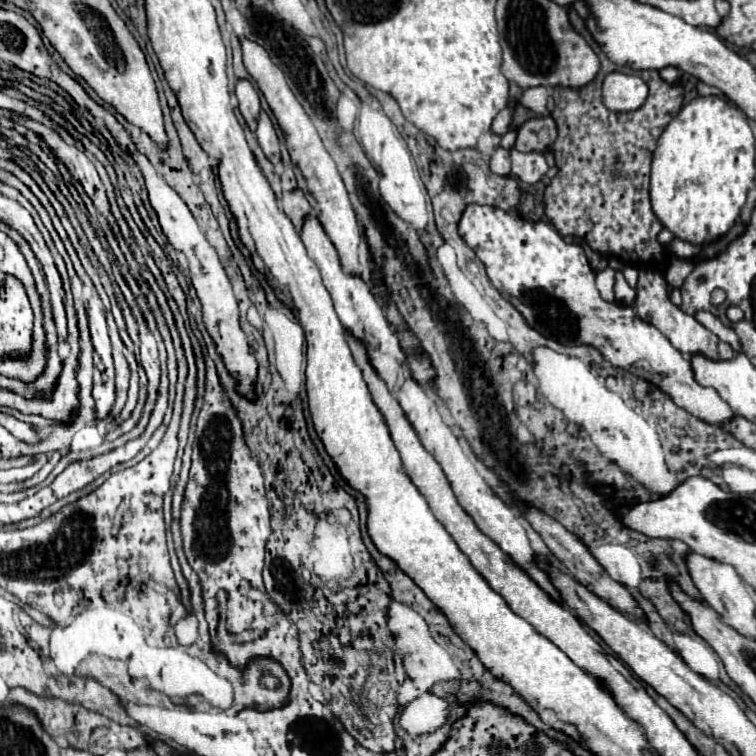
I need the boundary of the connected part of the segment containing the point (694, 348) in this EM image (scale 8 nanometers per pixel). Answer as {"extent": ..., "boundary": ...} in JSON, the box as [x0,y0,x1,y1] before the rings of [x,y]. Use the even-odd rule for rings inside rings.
{"extent":[635,270,733,360],"boundary":[[[641,270],[639,272],[639,282],[637,282],[637,298],[635,298],[635,310],[639,314],[639,318],[643,318],[645,322],[657,326],[667,338],[669,342],[679,350],[683,352],[685,356],[691,356],[691,354],[705,354],[707,358],[715,358],[715,360],[729,360],[733,356],[733,350],[729,344],[725,342],[719,342],[717,336],[707,330],[703,324],[699,324],[693,316],[685,314],[683,310],[679,310],[679,306],[675,306],[669,296],[667,296],[667,282],[663,278],[663,272],[659,270]]]}

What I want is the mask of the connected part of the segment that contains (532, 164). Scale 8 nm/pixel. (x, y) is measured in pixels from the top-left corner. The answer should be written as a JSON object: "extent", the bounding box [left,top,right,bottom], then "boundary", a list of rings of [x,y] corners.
{"extent":[509,148,547,184],"boundary":[[[515,148],[509,150],[511,154],[511,166],[513,166],[513,176],[519,178],[525,184],[535,184],[541,180],[541,176],[547,172],[547,162],[545,156],[539,152],[529,152],[523,154]]]}

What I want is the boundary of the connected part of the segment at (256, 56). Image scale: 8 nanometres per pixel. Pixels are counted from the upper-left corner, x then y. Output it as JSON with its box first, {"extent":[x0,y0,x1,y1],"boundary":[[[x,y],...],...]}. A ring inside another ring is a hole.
{"extent":[243,40,361,276],"boundary":[[[243,40],[243,64],[247,68],[247,72],[251,74],[251,78],[257,82],[261,94],[265,96],[273,116],[277,118],[279,128],[285,134],[285,142],[287,142],[287,150],[289,156],[293,160],[293,168],[295,168],[295,176],[297,176],[297,184],[303,190],[303,194],[307,196],[313,214],[317,216],[317,220],[321,222],[325,234],[329,236],[329,240],[333,242],[333,246],[339,252],[339,260],[345,272],[353,274],[353,276],[361,276],[361,264],[357,260],[357,252],[359,252],[359,244],[361,244],[361,236],[359,236],[359,224],[355,218],[355,210],[349,202],[347,190],[343,186],[343,180],[337,172],[337,166],[333,162],[333,158],[329,156],[329,152],[325,150],[313,122],[309,120],[309,116],[305,114],[303,106],[297,102],[295,94],[291,92],[291,88],[287,86],[287,80],[283,76],[283,72],[271,62],[269,54],[265,52],[263,46],[251,42],[251,40]]]}

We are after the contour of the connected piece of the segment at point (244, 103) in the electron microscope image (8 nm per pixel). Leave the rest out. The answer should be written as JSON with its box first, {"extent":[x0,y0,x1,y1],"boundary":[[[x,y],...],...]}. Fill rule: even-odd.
{"extent":[235,80,261,132],"boundary":[[[239,80],[237,86],[235,86],[235,94],[237,94],[237,100],[239,100],[239,110],[241,110],[247,126],[249,126],[249,130],[255,132],[259,112],[261,112],[259,94],[257,94],[255,86],[249,80]]]}

